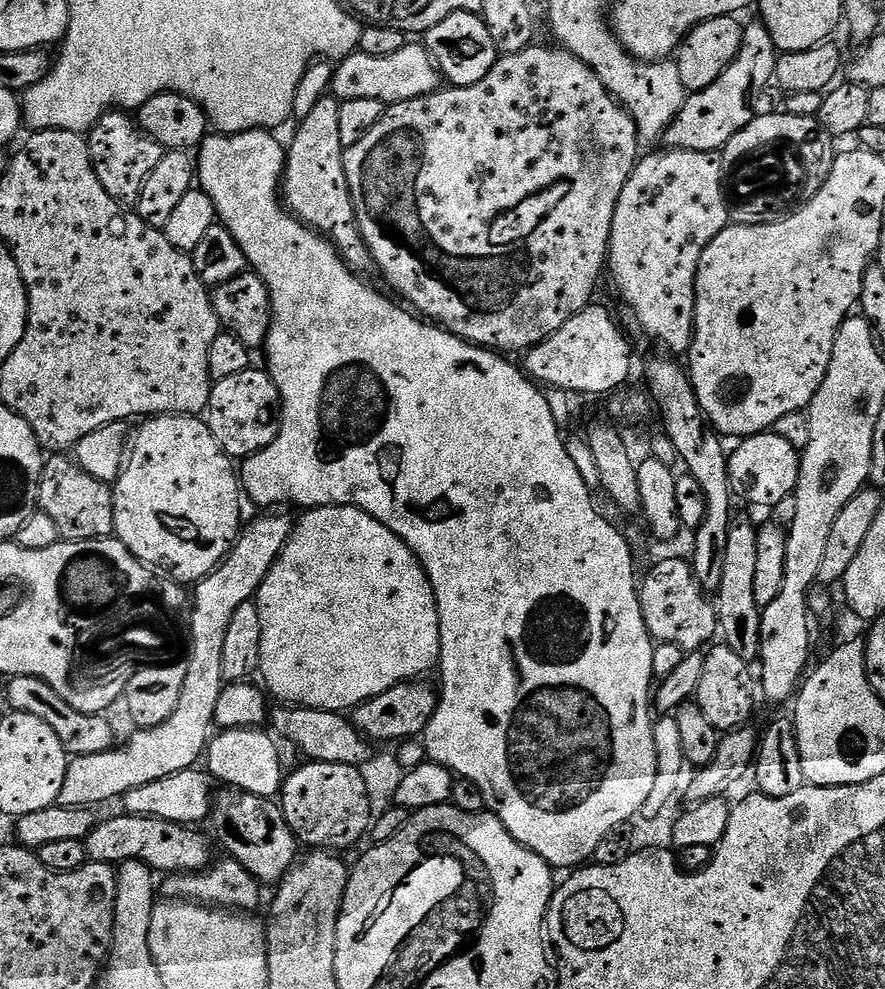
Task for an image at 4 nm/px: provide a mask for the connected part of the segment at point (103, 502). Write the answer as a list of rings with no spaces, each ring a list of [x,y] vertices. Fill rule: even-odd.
[[[52,454],[44,461],[40,479],[39,511],[50,514],[54,526],[58,526],[61,541],[107,540],[115,533],[114,488],[107,480],[99,480],[94,474],[82,470],[68,454]]]

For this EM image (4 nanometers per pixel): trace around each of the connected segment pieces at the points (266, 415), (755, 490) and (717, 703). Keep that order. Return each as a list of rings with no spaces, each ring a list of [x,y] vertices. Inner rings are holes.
[[[250,366],[242,374],[215,381],[206,409],[206,423],[227,456],[247,458],[270,446],[280,429],[280,391],[267,371]]]
[[[775,430],[759,432],[757,436],[746,436],[739,441],[736,449],[731,449],[728,458],[728,473],[732,483],[732,491],[737,497],[740,496],[748,504],[757,504],[760,508],[775,509],[787,496],[793,495],[796,483],[799,480],[799,468],[801,453],[786,438],[778,438]]]
[[[723,642],[704,652],[702,678],[698,682],[694,702],[702,710],[702,714],[706,714],[710,726],[714,726],[717,732],[723,734],[747,725],[756,708],[756,696],[758,700],[758,680],[749,661],[741,658]]]

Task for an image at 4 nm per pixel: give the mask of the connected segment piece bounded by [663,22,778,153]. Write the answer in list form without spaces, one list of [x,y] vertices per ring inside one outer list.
[[[763,22],[744,24],[744,37],[738,58],[730,66],[726,66],[726,74],[718,78],[706,90],[691,93],[685,99],[682,110],[670,122],[664,132],[663,143],[669,149],[690,150],[691,152],[719,153],[754,118],[752,103],[756,96],[764,92],[764,87],[773,83],[776,74],[778,53],[770,38],[770,30],[766,30]]]

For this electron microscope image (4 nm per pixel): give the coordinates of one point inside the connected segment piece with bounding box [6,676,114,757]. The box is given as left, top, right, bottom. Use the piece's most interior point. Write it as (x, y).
(80, 734)

